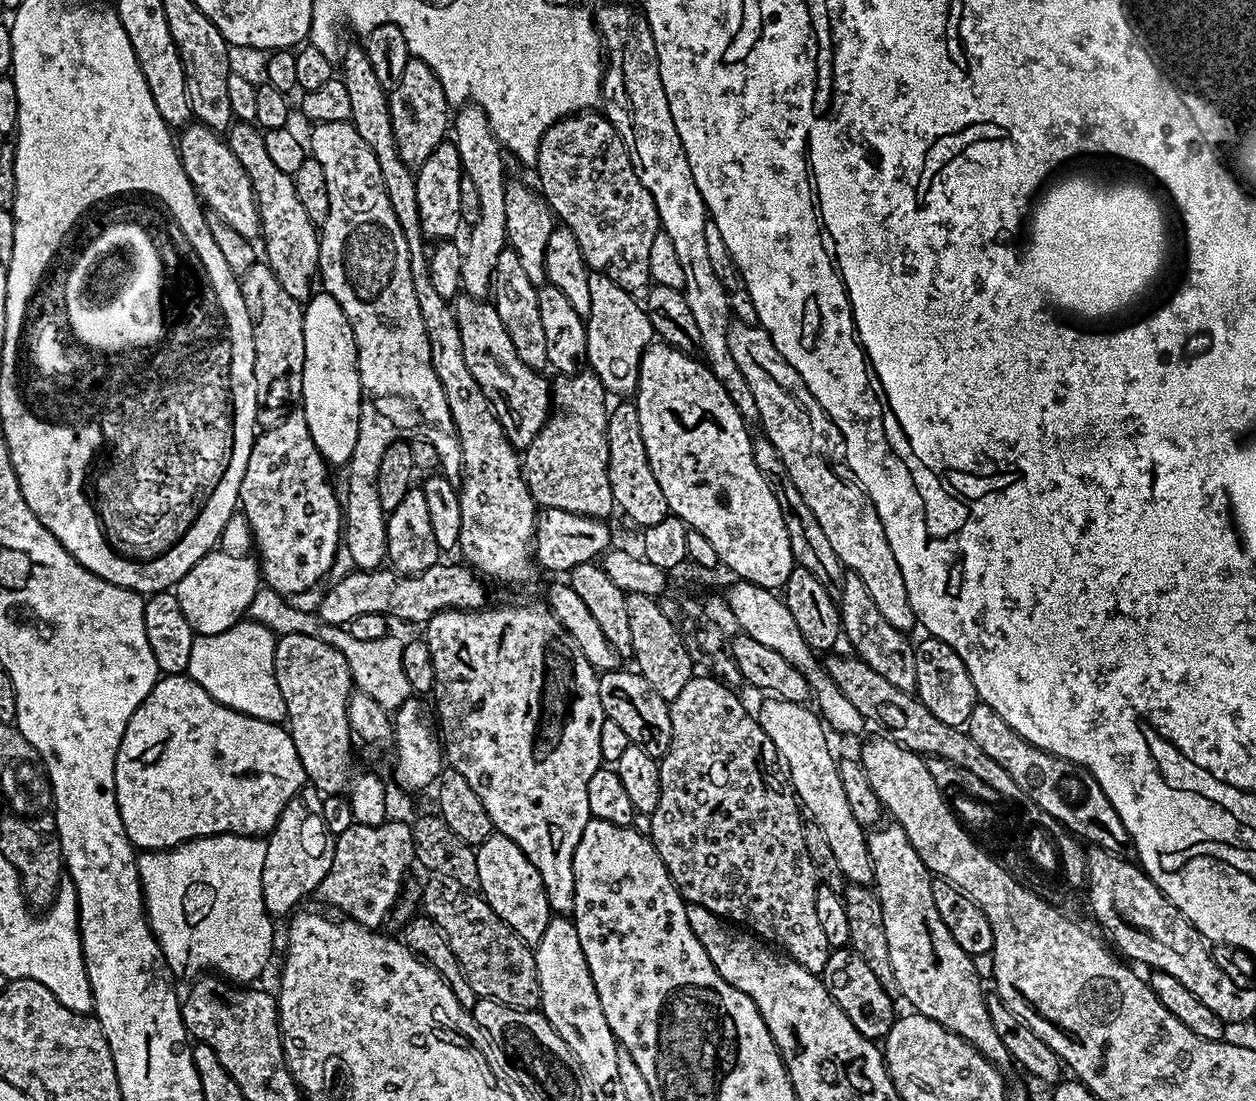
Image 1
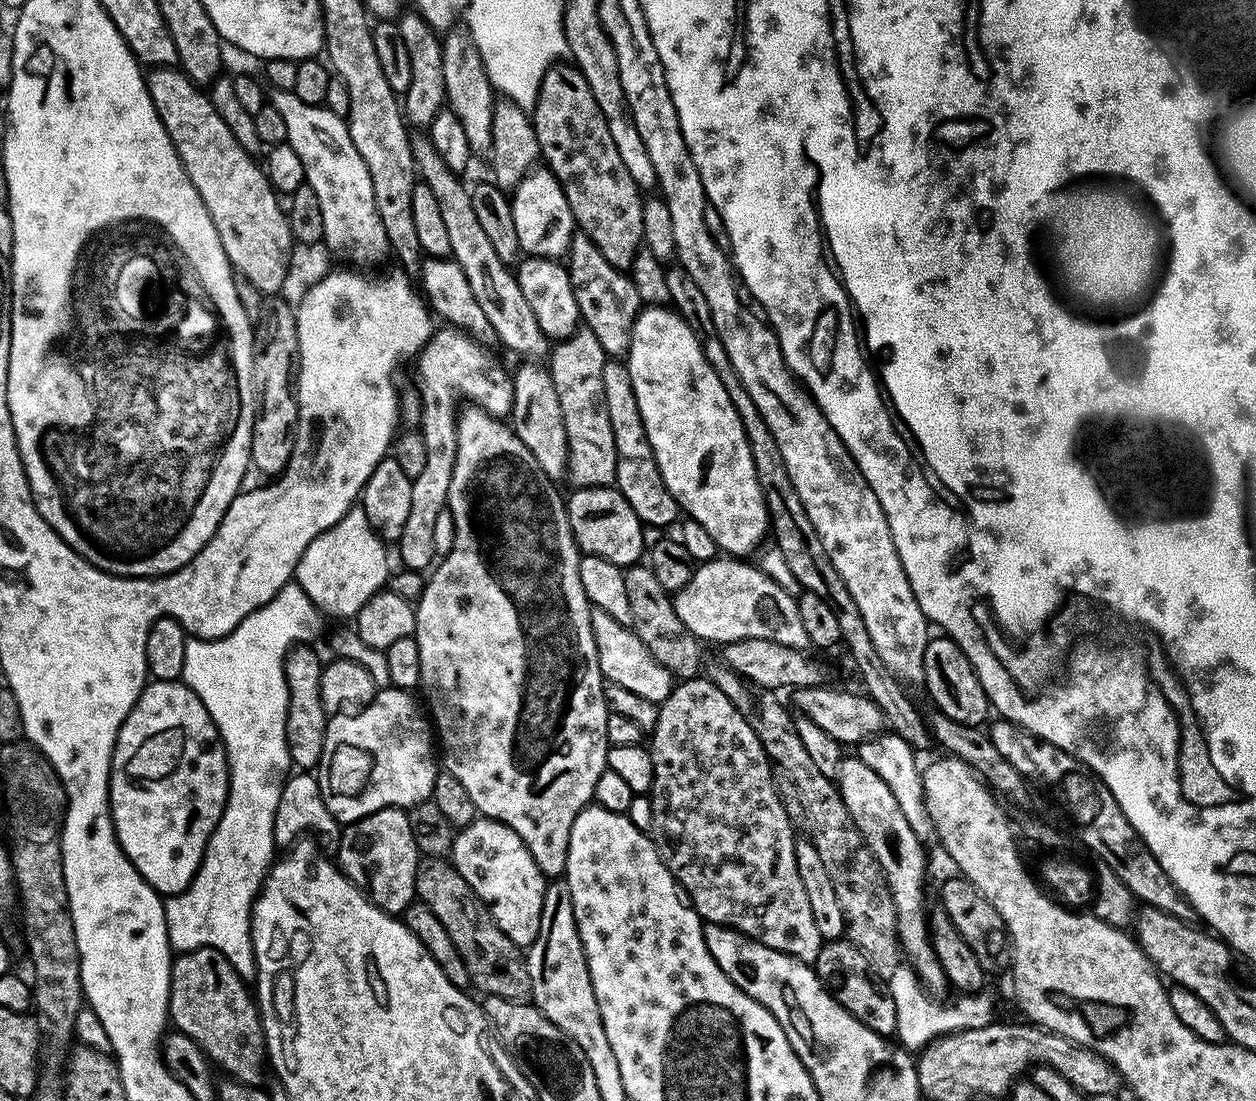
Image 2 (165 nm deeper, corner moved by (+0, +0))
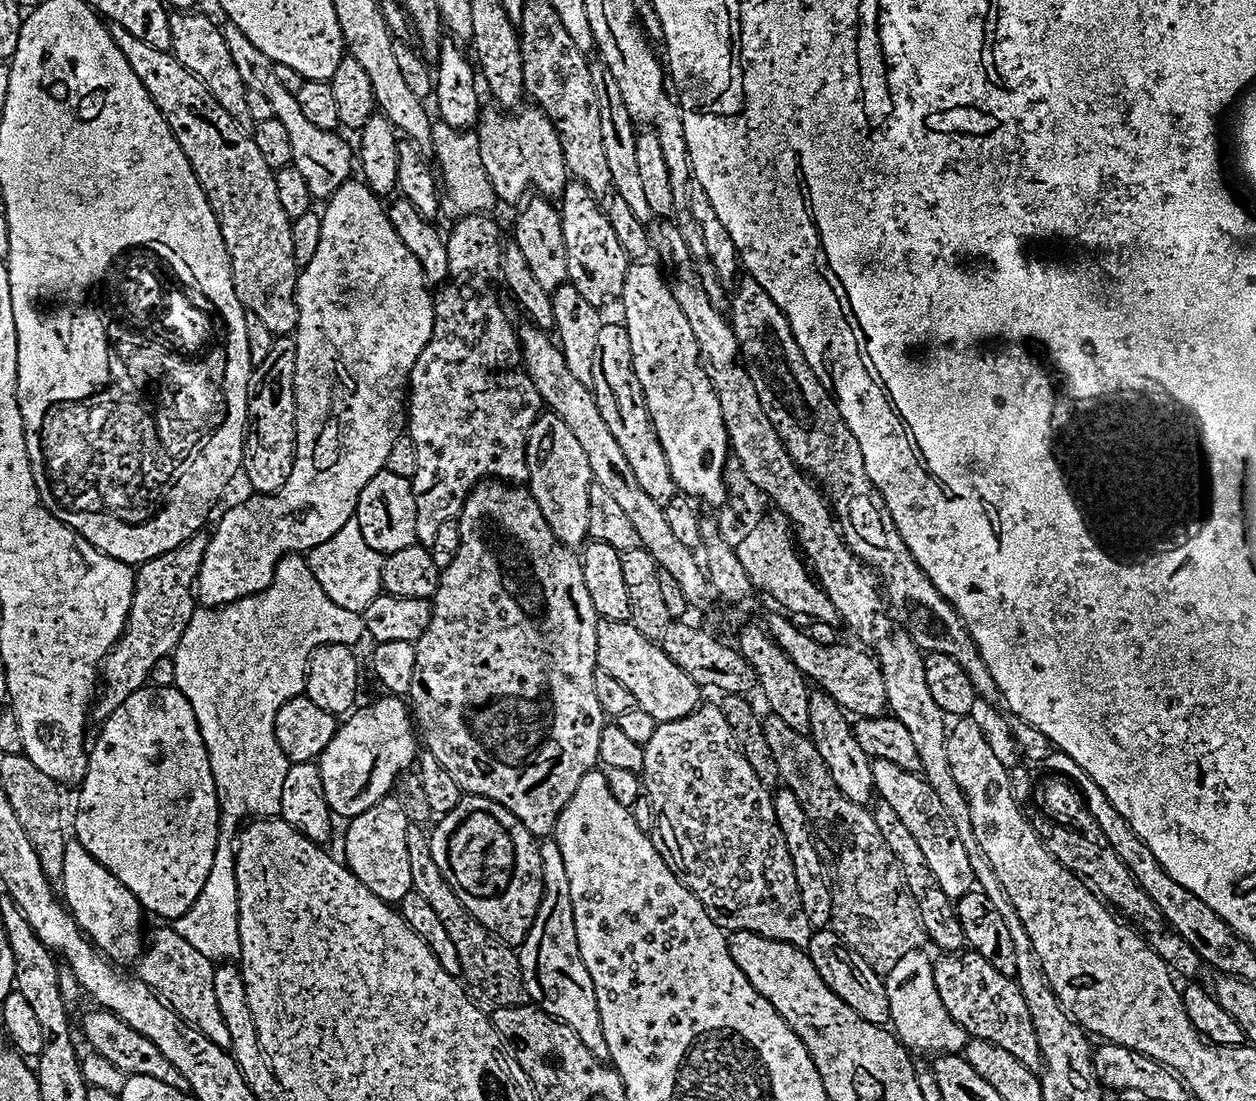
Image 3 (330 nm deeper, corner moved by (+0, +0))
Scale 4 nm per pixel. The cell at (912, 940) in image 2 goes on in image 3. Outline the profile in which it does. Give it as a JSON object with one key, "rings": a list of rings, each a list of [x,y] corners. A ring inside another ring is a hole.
{"rings":[[[819,690],[813,691],[809,695],[808,701],[810,702],[810,722],[812,723],[810,738],[816,743],[818,754],[822,754],[822,762],[826,762],[834,782],[838,782],[838,790],[842,790],[842,794],[846,794],[846,798],[867,805],[868,799],[873,799],[874,796],[872,760],[866,754],[866,750],[862,750],[862,746],[858,746],[858,738],[854,734],[849,717],[837,700]]]}

